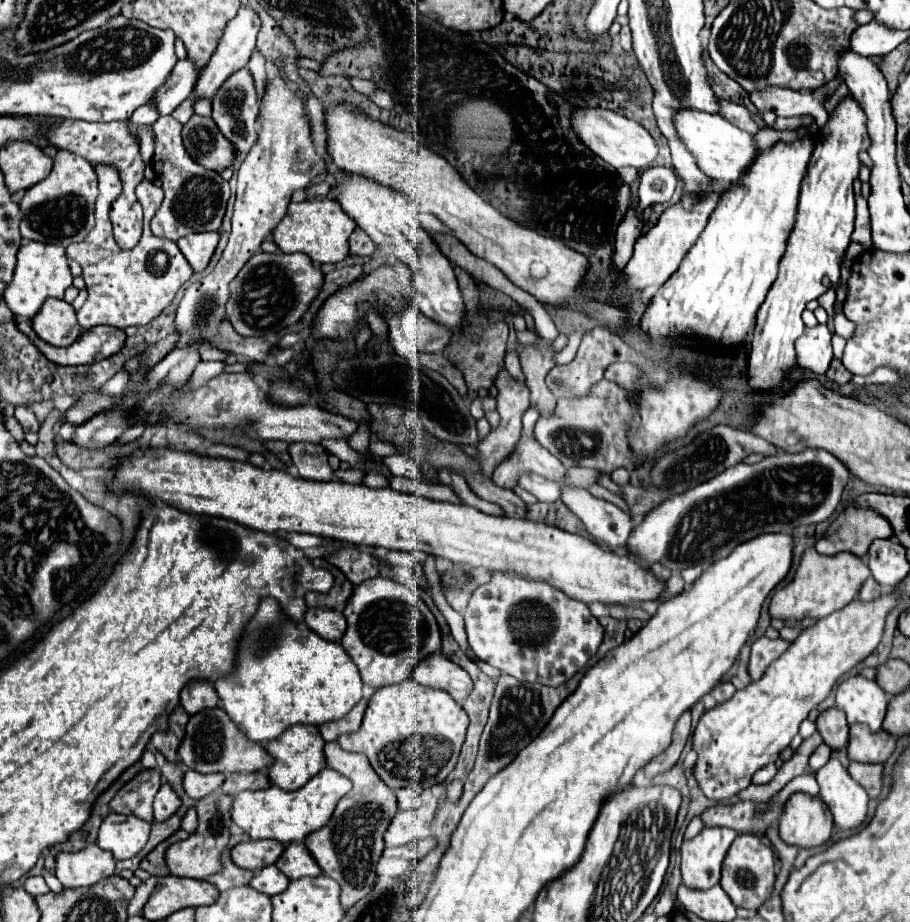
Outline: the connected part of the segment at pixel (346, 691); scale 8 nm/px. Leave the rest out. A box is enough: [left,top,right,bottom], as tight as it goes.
[214,599,362,743]

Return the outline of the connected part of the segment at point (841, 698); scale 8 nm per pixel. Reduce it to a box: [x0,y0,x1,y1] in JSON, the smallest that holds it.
[836,675,888,731]

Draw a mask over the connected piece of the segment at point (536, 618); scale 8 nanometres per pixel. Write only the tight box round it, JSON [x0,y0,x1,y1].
[464,573,604,687]

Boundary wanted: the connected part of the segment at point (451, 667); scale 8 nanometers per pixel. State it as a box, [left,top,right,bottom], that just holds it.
[412,651,472,705]

